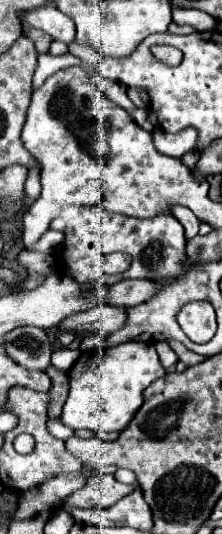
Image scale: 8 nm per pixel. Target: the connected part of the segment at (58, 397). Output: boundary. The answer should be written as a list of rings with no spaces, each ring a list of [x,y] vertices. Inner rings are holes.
[[[50,366],[46,370],[46,374],[52,378],[52,388],[50,388],[50,404],[48,404],[48,414],[52,418],[58,418],[62,412],[62,406],[66,402],[68,396],[68,374],[56,370],[54,366]]]

